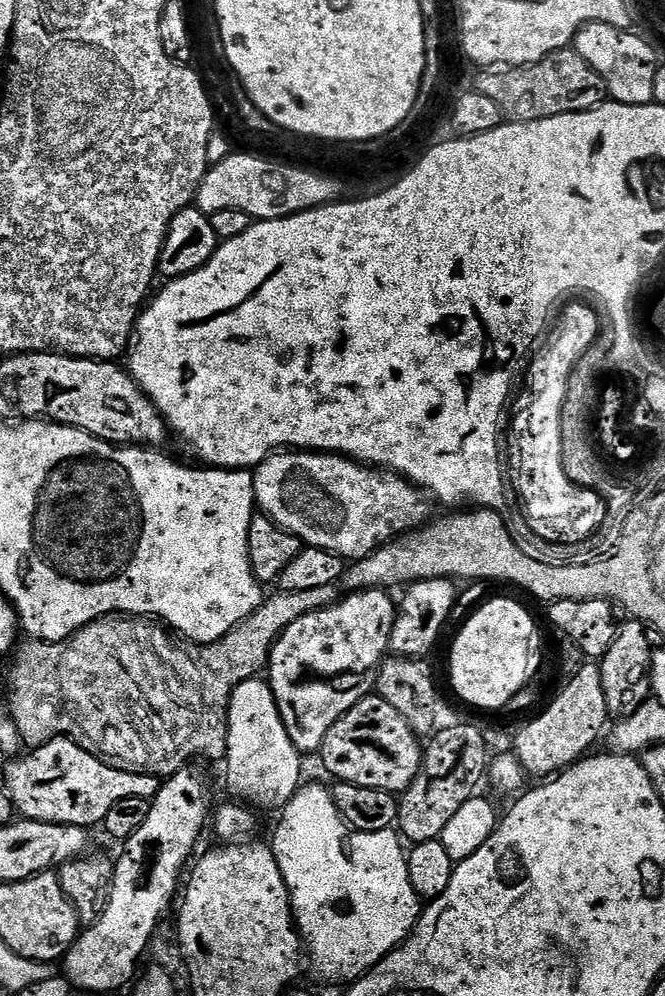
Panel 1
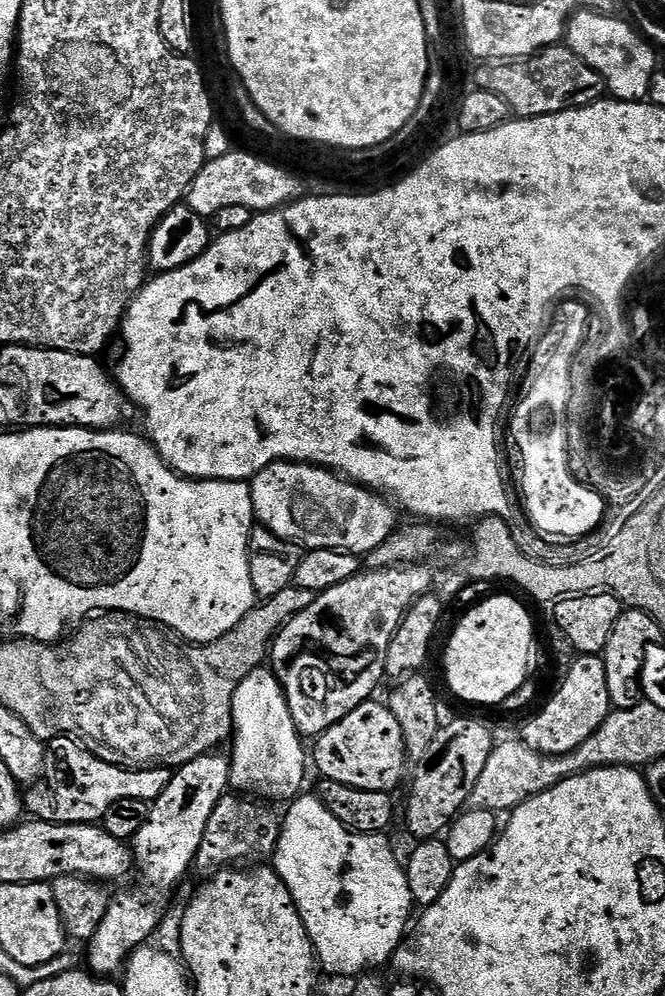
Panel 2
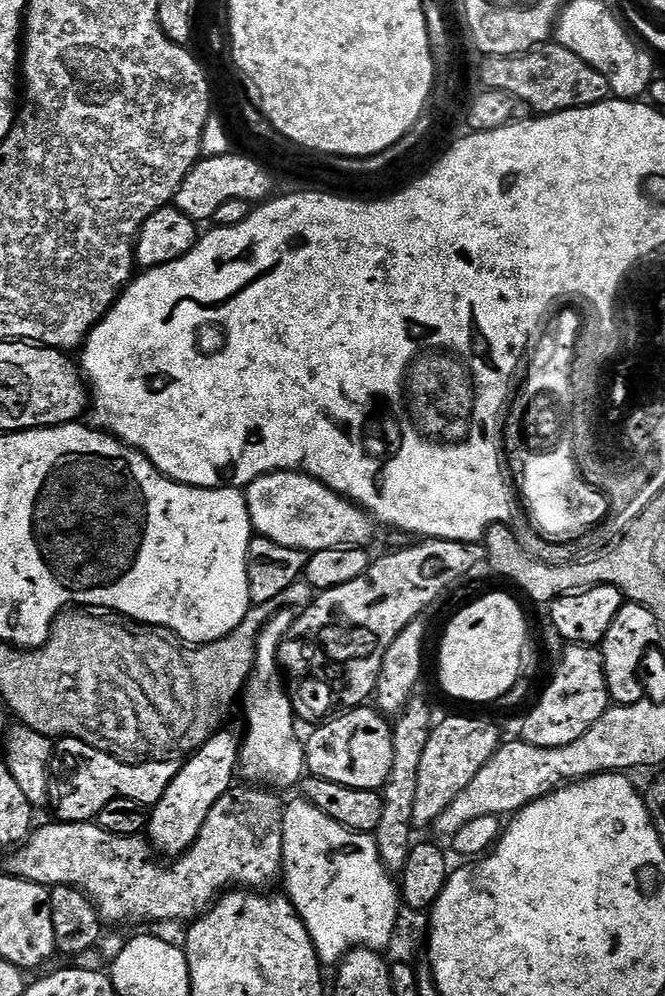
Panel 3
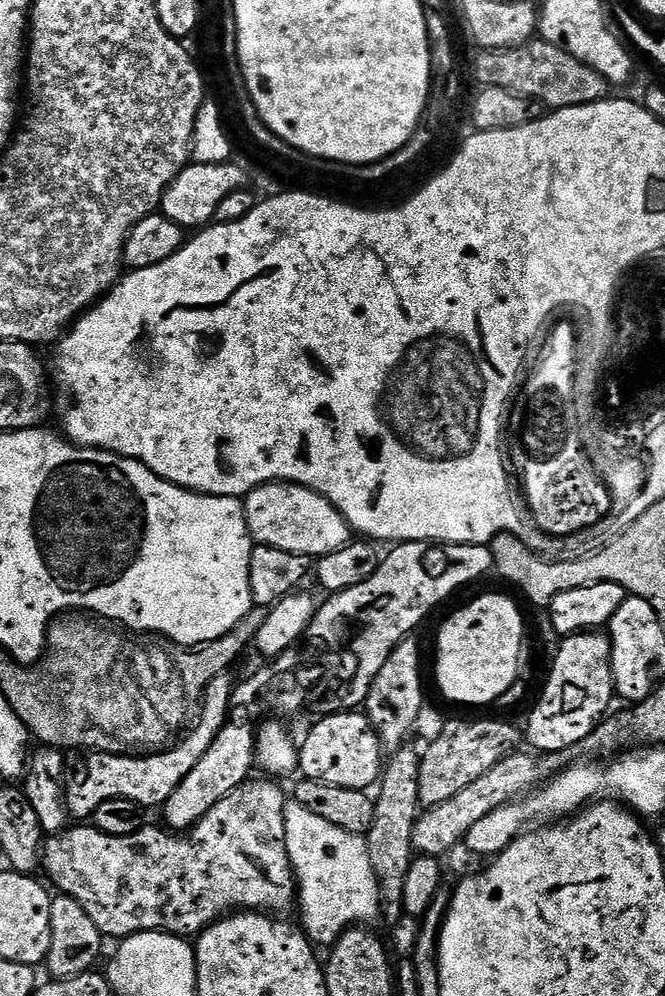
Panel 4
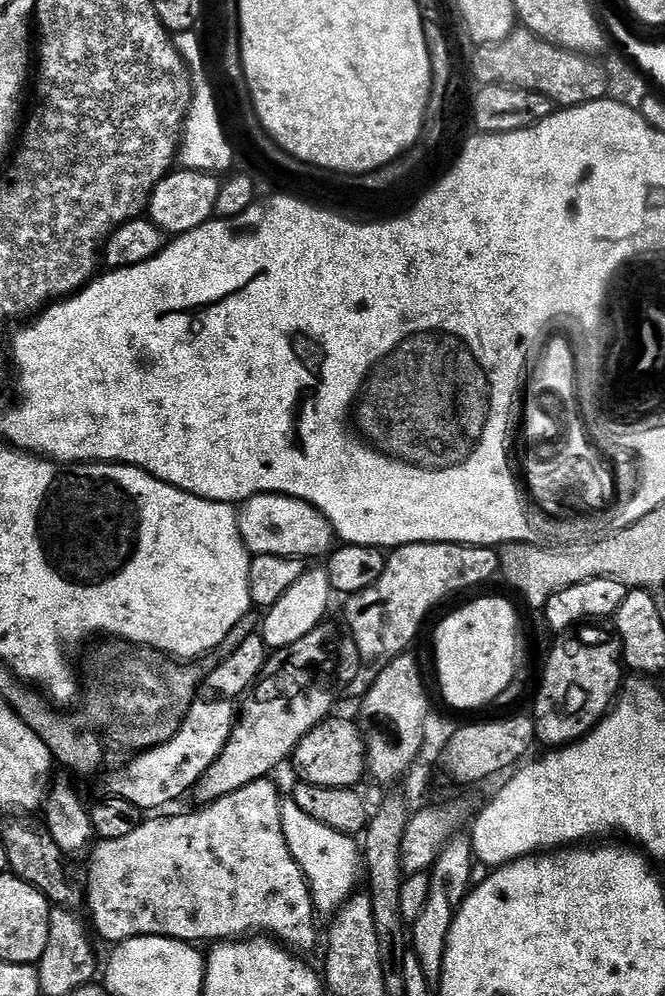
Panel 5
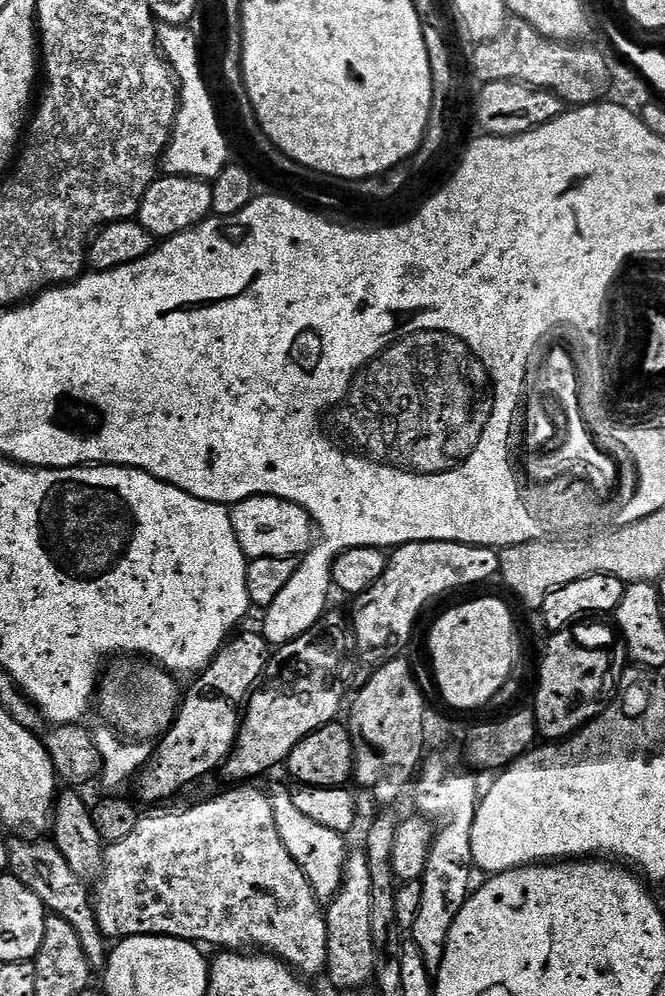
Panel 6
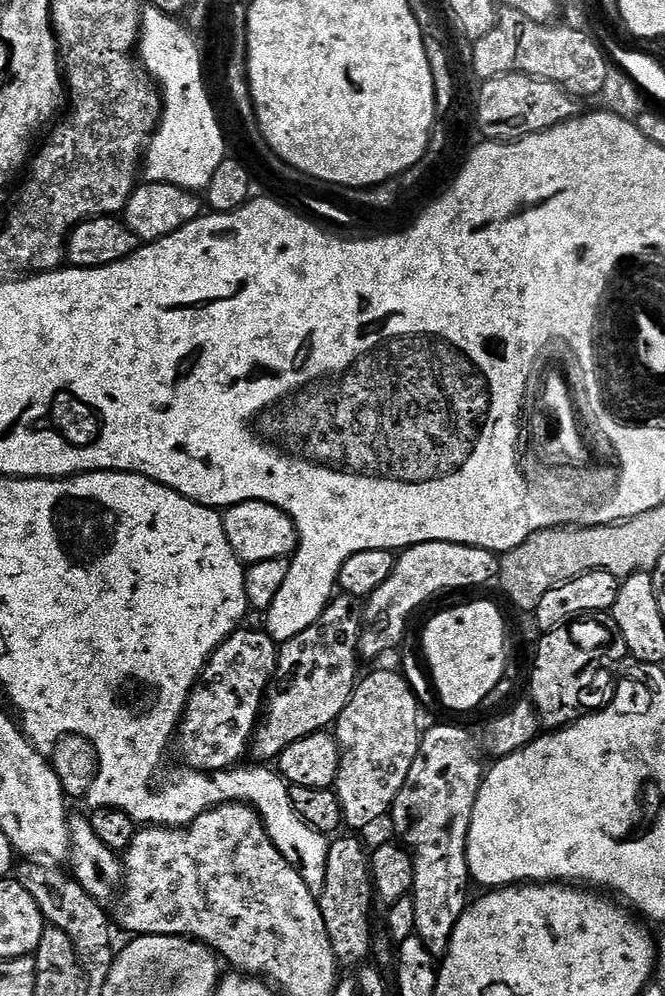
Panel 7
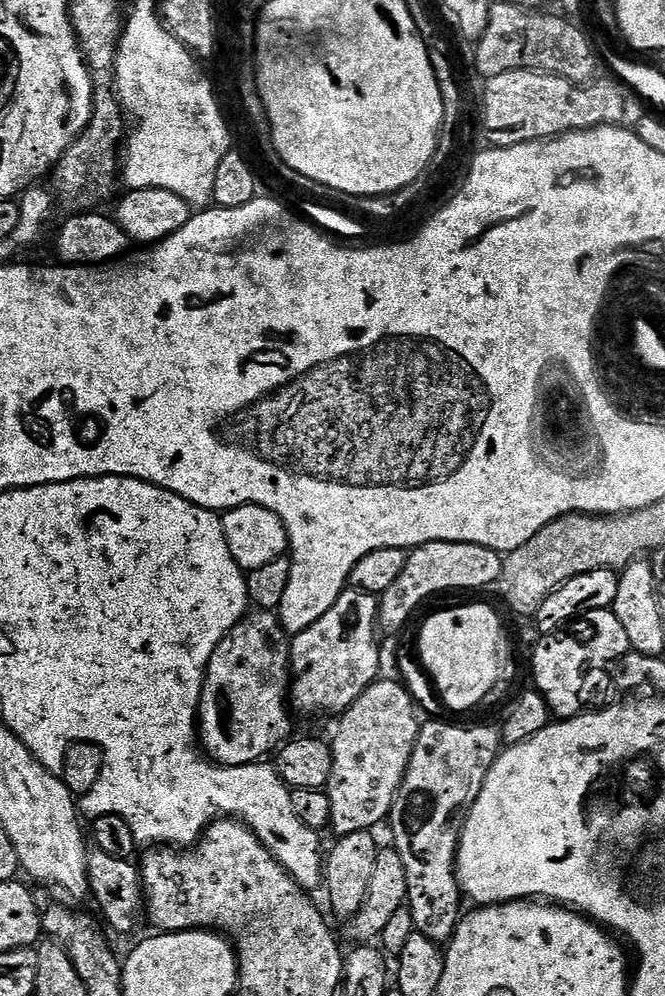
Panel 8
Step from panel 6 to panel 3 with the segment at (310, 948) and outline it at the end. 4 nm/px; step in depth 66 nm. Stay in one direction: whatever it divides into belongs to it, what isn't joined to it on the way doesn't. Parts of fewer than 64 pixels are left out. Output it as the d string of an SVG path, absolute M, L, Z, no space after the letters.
M233 786L229 788L226 794L222 794L222 798L218 798L218 802L214 802L214 806L210 810L210 814L206 818L206 822L202 826L202 830L198 834L198 838L193 842L191 848L184 853L183 856L173 859L171 862L164 863L158 859L158 853L151 843L143 835L138 836L119 836L118 834L110 834L106 829L100 827L99 823L89 822L87 824L65 824L63 822L51 822L52 824L44 824L35 829L32 835L11 853L12 856L8 860L7 875L19 876L21 880L29 880L35 884L45 886L70 886L76 888L80 892L85 892L93 904L96 906L96 912L99 914L101 921L105 925L108 924L148 924L153 920L154 923L160 924L163 920L184 920L183 922L191 922L197 916L204 915L209 908L212 907L214 901L225 890L264 890L267 884L272 884L281 879L282 865L284 862L284 809L285 805L280 804L280 800L275 791L265 790L260 786Z

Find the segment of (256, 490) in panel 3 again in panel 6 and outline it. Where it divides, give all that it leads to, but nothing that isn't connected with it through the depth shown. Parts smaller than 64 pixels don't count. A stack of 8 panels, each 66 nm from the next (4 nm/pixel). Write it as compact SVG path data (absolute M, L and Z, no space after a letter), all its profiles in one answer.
M255 496L242 500L231 509L234 534L249 560L258 558L300 558L313 547L314 525L302 506L273 496Z

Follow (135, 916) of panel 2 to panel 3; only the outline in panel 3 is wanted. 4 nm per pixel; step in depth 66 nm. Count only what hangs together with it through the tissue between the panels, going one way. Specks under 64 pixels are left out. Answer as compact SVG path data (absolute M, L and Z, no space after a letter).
M229 730L216 732L180 764L178 774L166 794L156 804L151 805L146 829L147 839L157 853L164 858L179 858L191 848L198 838L214 802L222 798L233 787L238 776L241 737Z

